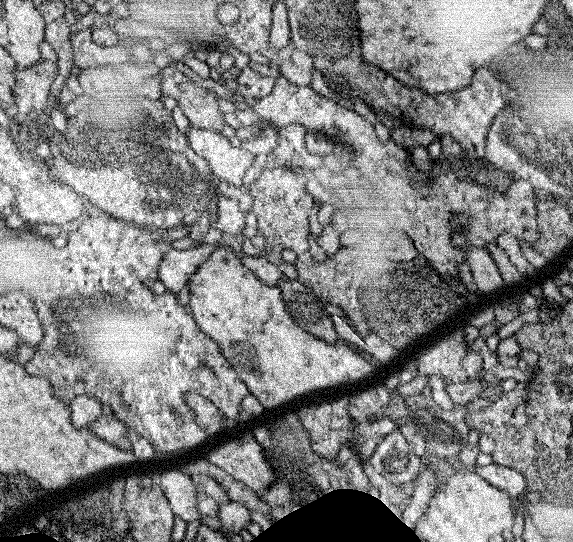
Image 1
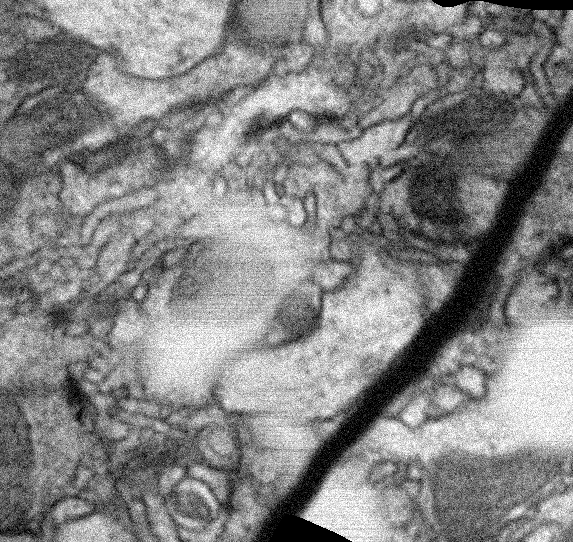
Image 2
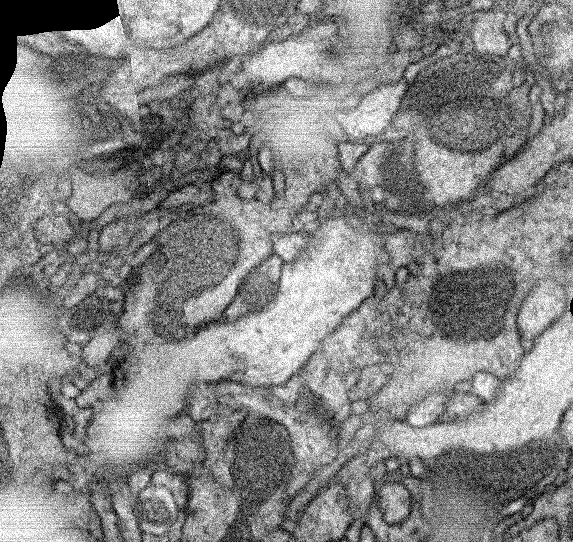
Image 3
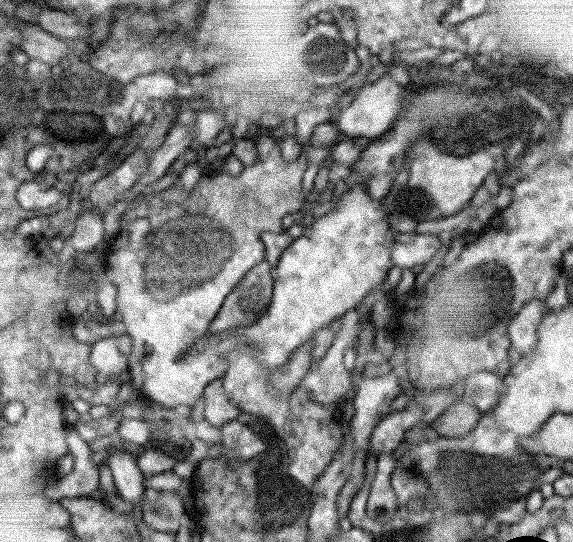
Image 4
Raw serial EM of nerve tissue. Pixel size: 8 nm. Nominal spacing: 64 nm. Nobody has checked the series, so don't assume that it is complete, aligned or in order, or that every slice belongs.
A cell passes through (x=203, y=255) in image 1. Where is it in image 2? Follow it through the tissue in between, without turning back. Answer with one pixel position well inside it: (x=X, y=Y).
(x=439, y=281)

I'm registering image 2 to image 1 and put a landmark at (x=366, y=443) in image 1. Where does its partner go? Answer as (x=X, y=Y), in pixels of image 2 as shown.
(x=224, y=488)

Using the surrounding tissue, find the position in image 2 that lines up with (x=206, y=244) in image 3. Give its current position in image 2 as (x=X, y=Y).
(x=241, y=269)

